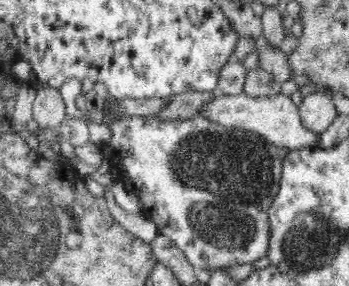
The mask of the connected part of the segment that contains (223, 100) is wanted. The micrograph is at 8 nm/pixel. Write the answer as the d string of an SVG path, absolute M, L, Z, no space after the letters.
M242 92L236 95L217 94L214 99L207 101L199 113L201 117L209 118L214 123L225 125L225 131L231 129L244 129L258 133L266 141L277 145L279 148L288 147L289 150L300 148L314 148L317 144L318 135L313 130L306 129L301 124L299 109L290 96L282 93L274 96L255 98Z

